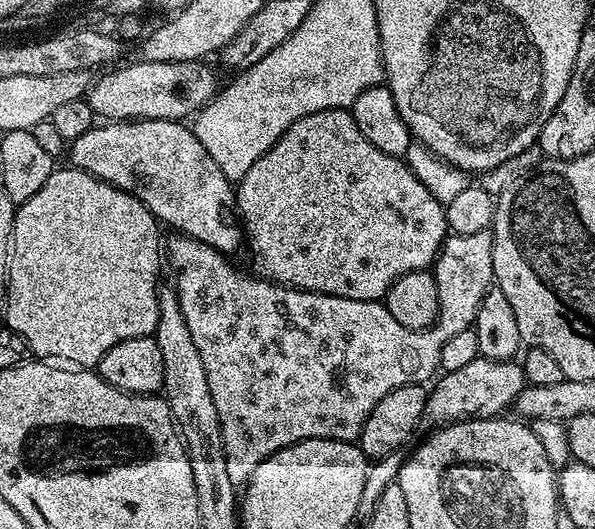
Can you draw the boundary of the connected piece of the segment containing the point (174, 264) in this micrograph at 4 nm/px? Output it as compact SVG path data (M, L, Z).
M491 231L478 234L464 234L458 236L449 234L444 238L444 245L440 248L434 261L434 275L438 286L438 298L440 299L440 316L428 328L422 331L406 330L406 326L391 316L390 310L379 300L355 300L354 298L342 298L341 296L326 296L318 292L305 292L299 288L289 288L282 284L261 278L259 275L247 276L239 272L231 264L225 253L214 250L202 242L198 242L189 236L179 234L169 235L166 240L166 264L172 267L172 280L178 298L178 306L182 308L182 318L186 318L186 326L190 329L190 338L194 338L194 346L198 346L198 354L202 357L202 366L206 366L206 382L210 382L210 398L214 398L214 407L218 409L218 422L222 426L222 442L226 454L226 471L230 474L230 482L237 486L248 483L250 474L268 456L274 455L278 450L289 448L303 440L313 438L326 438L327 440L347 440L356 442L360 439L360 431L374 406L390 394L398 386L407 384L424 384L431 381L437 375L440 368L440 355L442 346L454 338L454 334L462 334L462 330L473 327L476 315L480 309L482 298L488 289L493 287L494 258L492 257Z

